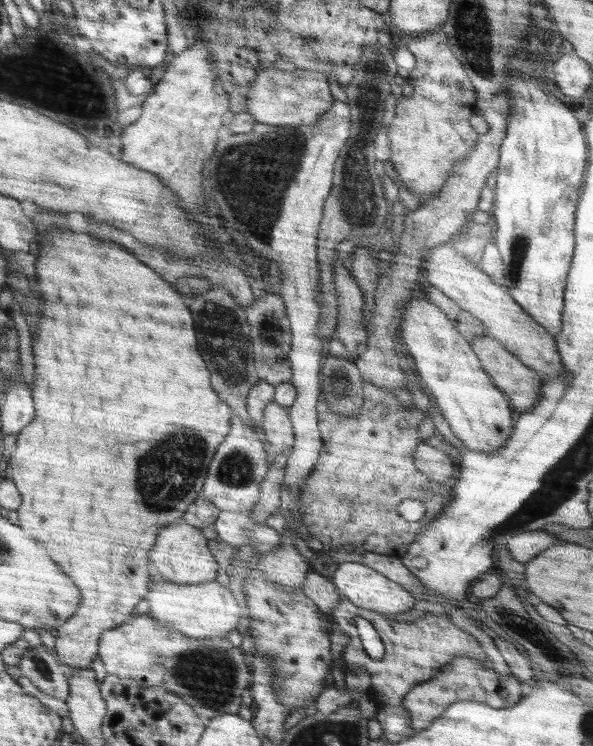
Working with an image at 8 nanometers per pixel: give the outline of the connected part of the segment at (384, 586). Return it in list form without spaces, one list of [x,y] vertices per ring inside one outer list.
[[[350,560],[346,563],[337,564],[333,568],[331,581],[342,598],[348,599],[360,608],[386,614],[398,614],[413,608],[416,602],[413,591],[400,586],[397,582],[386,578],[365,564],[357,562],[354,564],[354,562],[356,560]]]

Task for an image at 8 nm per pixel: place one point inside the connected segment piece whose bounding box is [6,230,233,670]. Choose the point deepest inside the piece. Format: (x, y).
(109, 362)

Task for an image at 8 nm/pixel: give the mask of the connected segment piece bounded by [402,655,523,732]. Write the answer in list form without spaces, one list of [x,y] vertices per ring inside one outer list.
[[[460,655],[445,664],[430,680],[414,685],[403,698],[402,704],[411,716],[412,728],[426,728],[434,718],[438,718],[448,704],[460,700],[480,700],[492,708],[508,708],[518,704],[523,697],[522,683],[512,674],[501,675],[488,665],[477,663],[471,656]]]

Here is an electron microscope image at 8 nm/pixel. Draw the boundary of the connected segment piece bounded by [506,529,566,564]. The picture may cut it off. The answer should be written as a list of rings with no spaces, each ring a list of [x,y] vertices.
[[[538,529],[512,536],[510,540],[507,540],[506,546],[510,556],[516,562],[525,564],[530,562],[532,558],[536,558],[540,552],[544,552],[546,548],[550,548],[550,546],[556,543],[566,543],[566,541],[556,539],[549,532]]]

